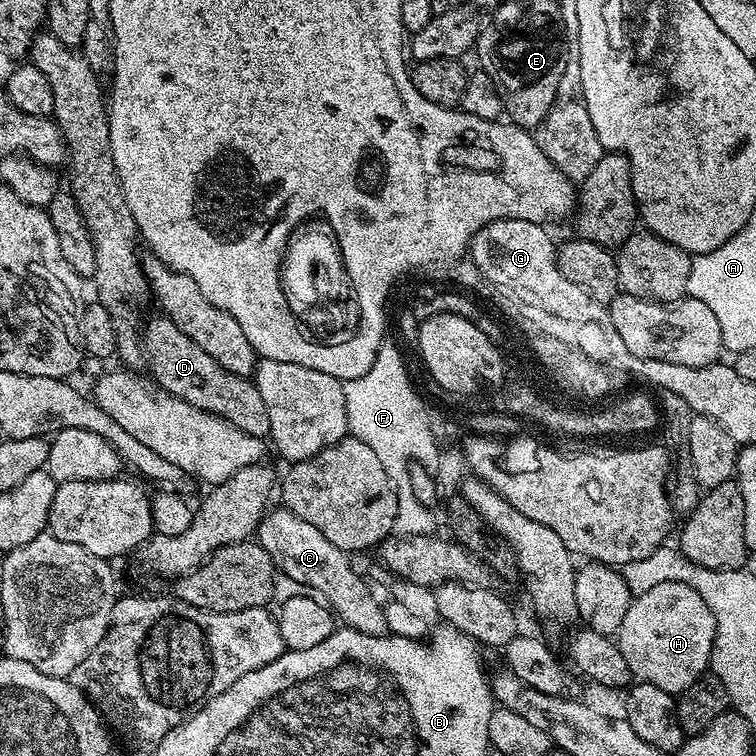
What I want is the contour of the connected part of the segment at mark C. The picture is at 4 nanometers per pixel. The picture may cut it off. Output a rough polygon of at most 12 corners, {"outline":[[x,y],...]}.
{"outline":[[277,506],[254,536],[345,627],[387,633],[351,555]]}

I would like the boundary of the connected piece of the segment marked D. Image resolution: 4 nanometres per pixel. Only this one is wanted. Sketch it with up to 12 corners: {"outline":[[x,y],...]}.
{"outline":[[167,316],[142,328],[146,368],[171,396],[261,438],[249,377],[222,370]]}

